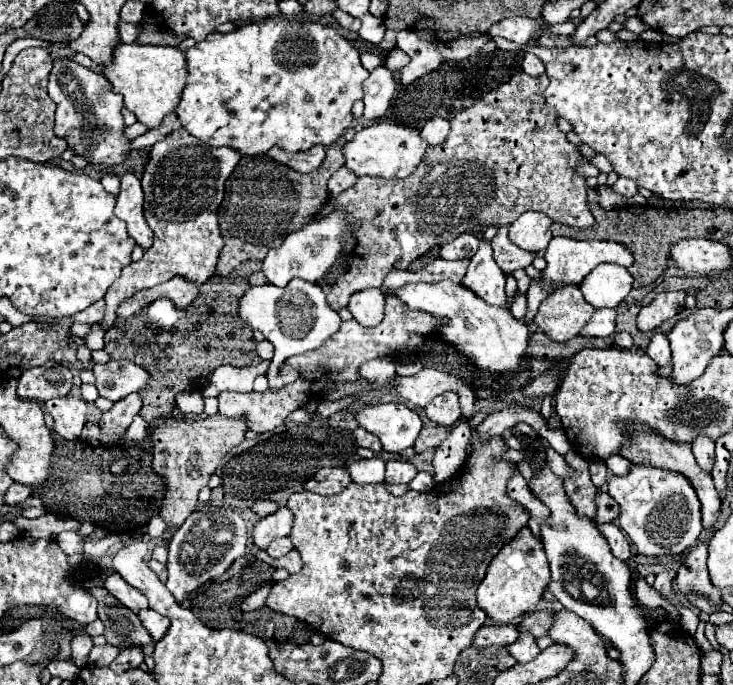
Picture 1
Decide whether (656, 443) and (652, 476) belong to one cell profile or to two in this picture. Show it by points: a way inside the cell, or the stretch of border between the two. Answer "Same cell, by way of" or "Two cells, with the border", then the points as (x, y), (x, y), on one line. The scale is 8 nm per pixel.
Two cells, with the border (632, 462), (651, 464), (685, 475), (691, 482), (693, 489), (697, 492), (701, 504), (704, 529)

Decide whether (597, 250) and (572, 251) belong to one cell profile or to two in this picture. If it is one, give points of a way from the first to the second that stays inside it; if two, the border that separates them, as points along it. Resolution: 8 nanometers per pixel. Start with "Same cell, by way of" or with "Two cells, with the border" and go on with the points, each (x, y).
Same cell, by way of (584, 251)

